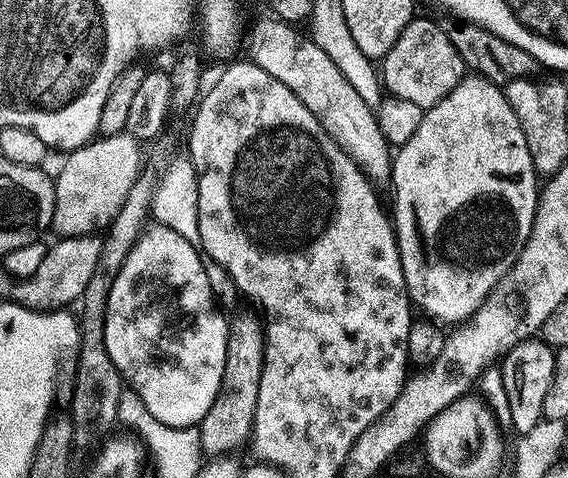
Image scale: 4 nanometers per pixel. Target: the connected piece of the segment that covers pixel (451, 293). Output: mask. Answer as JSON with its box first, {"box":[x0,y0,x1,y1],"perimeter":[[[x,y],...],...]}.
{"box":[390,75,538,327],"perimeter":[[[465,75],[460,82],[438,103],[434,103],[429,109],[424,110],[422,123],[418,123],[418,131],[406,139],[406,143],[395,150],[392,159],[392,179],[390,190],[396,196],[396,206],[390,209],[390,217],[396,230],[396,246],[400,252],[400,262],[404,272],[404,288],[409,302],[417,310],[425,313],[425,318],[433,322],[445,321],[448,327],[463,323],[475,313],[490,295],[490,291],[506,275],[508,268],[516,262],[526,239],[535,225],[534,215],[537,213],[538,202],[538,174],[532,166],[530,147],[526,147],[526,135],[522,135],[522,127],[518,123],[518,117],[510,107],[504,95],[503,88],[497,82],[479,75]]]}

